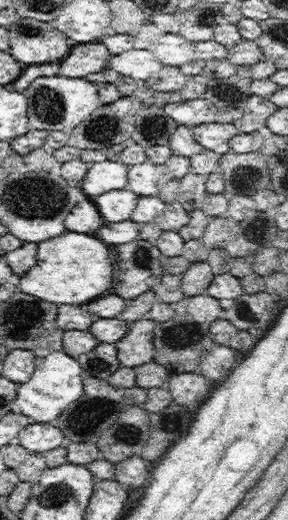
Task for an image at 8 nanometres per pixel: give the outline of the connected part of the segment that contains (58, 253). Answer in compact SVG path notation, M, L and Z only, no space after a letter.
M66 231L62 237L44 241L38 245L38 263L20 277L22 292L40 297L59 305L60 303L86 303L110 289L112 263L108 247L86 233Z

